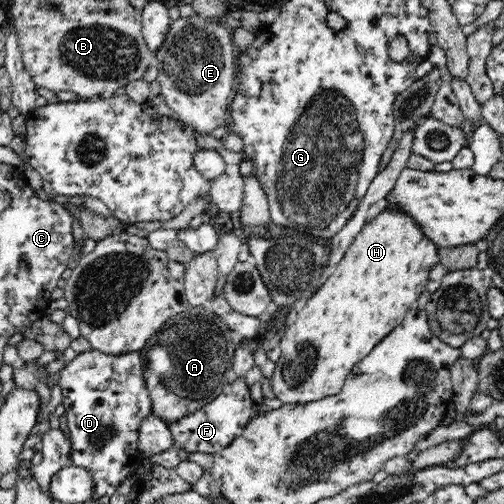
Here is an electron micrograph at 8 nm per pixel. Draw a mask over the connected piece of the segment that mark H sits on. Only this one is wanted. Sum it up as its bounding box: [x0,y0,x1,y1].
[270,207,438,405]

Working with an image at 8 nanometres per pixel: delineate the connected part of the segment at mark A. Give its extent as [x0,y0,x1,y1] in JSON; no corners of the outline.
[141,306,235,424]

